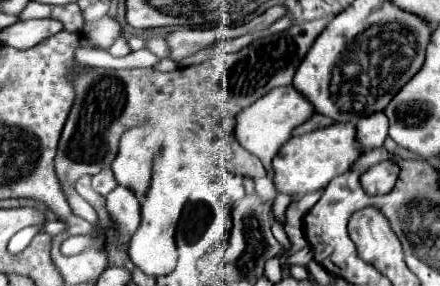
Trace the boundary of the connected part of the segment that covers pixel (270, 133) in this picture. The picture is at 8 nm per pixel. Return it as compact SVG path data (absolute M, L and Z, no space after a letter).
M293 86L273 88L273 92L265 94L261 100L257 100L249 108L245 108L241 114L237 114L235 134L237 134L237 140L241 142L243 148L247 148L251 154L259 156L259 160L263 162L263 166L267 170L269 180L273 180L273 168L271 168L273 156L289 140L291 130L295 126L303 124L305 120L309 120L313 114L315 114L313 104L301 92L297 92Z

